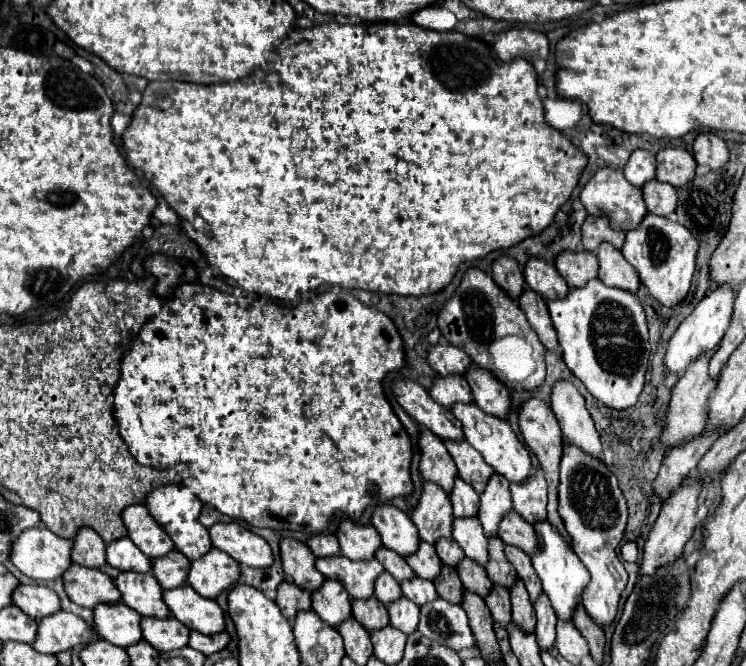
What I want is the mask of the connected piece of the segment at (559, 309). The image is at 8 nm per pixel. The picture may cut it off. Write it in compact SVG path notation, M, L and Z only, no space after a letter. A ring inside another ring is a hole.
M591 278L583 288L569 290L563 300L547 300L547 308L567 368L605 406L615 410L633 406L643 390L651 356L645 312L637 296Z

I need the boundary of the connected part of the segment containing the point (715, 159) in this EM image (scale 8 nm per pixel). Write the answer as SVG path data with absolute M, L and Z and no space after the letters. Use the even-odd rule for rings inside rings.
M701 132L693 140L693 156L695 156L697 164L717 170L723 164L727 164L729 150L727 150L725 142L719 136L715 136L713 132Z

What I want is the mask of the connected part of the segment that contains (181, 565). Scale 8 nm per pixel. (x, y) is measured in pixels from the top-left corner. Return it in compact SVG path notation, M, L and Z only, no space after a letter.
M177 550L151 560L151 572L163 590L183 586L187 582L187 566L189 560Z

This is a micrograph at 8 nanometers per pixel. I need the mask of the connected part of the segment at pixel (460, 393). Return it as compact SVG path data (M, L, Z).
M445 376L445 378L435 378L429 394L433 396L433 400L437 400L439 404L443 404L445 408L451 408L457 402L463 404L473 404L473 396L471 396L471 388L467 384L467 380L463 376Z

